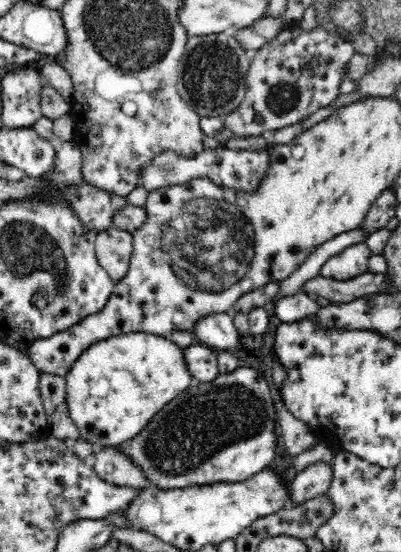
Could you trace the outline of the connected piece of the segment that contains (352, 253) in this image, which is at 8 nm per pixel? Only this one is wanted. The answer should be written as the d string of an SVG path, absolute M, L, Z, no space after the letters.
M359 239L355 245L346 247L341 253L332 255L321 265L318 275L325 279L337 281L353 280L369 272L368 261L372 256L364 240Z

